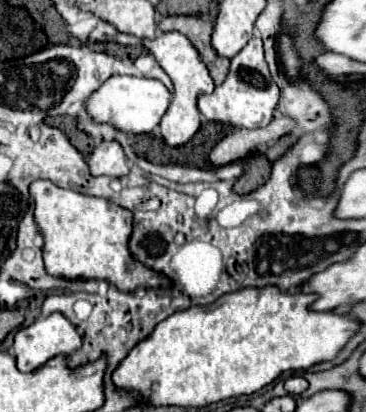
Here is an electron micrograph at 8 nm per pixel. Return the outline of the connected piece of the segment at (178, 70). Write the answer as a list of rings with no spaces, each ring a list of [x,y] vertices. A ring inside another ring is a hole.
[[[99,21],[97,27],[91,31],[89,35],[89,43],[107,43],[107,41],[117,41],[121,45],[143,45],[153,57],[155,61],[161,65],[161,69],[171,77],[173,81],[173,99],[169,109],[165,111],[165,117],[161,117],[159,129],[161,129],[161,137],[167,145],[171,147],[179,147],[185,145],[199,129],[199,109],[197,109],[197,95],[201,93],[211,93],[215,89],[215,83],[205,67],[205,63],[199,59],[197,49],[191,45],[191,41],[177,31],[169,31],[169,33],[159,33],[155,39],[137,39],[133,35],[123,35],[117,33],[115,27],[111,27],[105,21]]]

